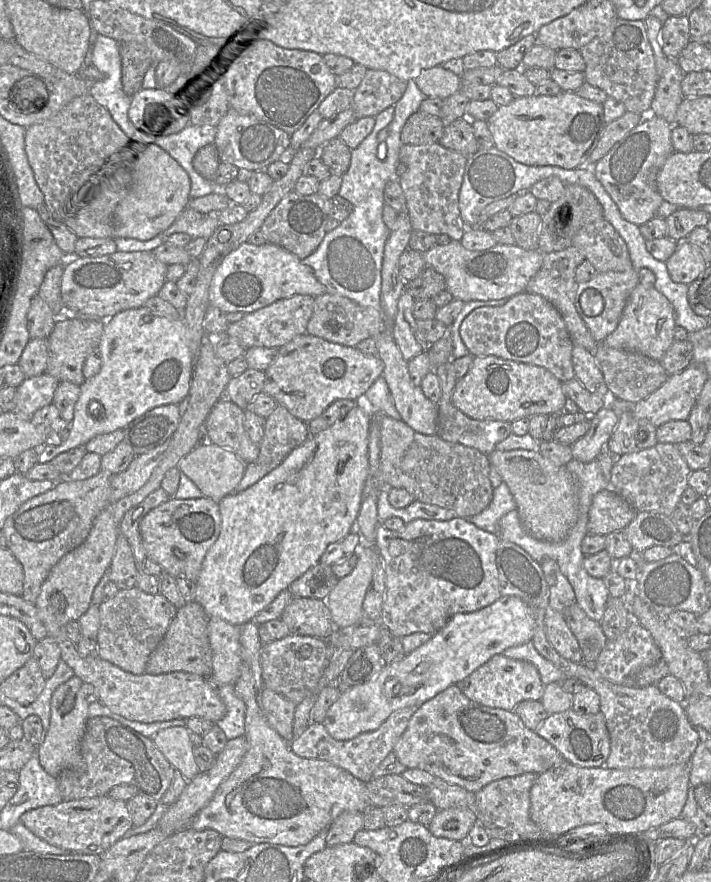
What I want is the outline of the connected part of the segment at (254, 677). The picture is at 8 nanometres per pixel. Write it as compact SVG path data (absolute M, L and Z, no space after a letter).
M254 621L247 622L240 626L240 656L242 664L240 667L240 676L234 684L234 692L245 704L245 737L248 742L248 749L236 769L221 783L212 799L199 811L199 813L190 821L189 826L196 831L211 829L218 832L222 837L229 837L248 841L252 844L273 843L288 847L296 847L308 844L323 829L328 828L332 822L343 812L364 813L371 807L368 797L366 783L357 779L348 771L339 768L328 761L321 759L310 759L296 755L290 748L290 742L283 739L267 722L266 716L261 705L261 691L264 688L261 669L261 648L262 641L259 637L259 625Z

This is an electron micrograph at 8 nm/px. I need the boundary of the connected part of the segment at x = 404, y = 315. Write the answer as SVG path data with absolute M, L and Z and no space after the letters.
M404 290L398 300L397 314L390 324L390 334L406 361L427 352L430 345L420 334L413 315L414 304L415 299Z

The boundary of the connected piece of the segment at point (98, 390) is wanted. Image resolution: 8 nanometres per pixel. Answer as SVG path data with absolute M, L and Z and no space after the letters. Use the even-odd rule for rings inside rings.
M146 306L121 311L105 321L104 332L102 334L98 349L102 355L102 367L97 375L87 380L85 379L83 384L80 386L81 393L74 408L73 420L69 425L70 435L68 439L59 446L45 444L43 447L41 447L39 449L38 463L44 464L51 462L56 456L63 452L69 451L81 445L86 445L92 438L97 435L107 434L119 429L125 429L125 427L135 418L139 417L152 408L166 404L179 404L185 399L189 392L194 369L194 357L186 343L186 324L183 318L168 319L166 317L156 316ZM91 401L98 401L104 407L104 411L101 413L101 415L93 416L90 414L89 404Z

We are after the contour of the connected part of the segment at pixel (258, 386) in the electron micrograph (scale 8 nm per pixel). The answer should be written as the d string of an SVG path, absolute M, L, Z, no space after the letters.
M248 368L242 374L231 378L224 397L245 411L256 395L263 391L264 381L264 371Z

